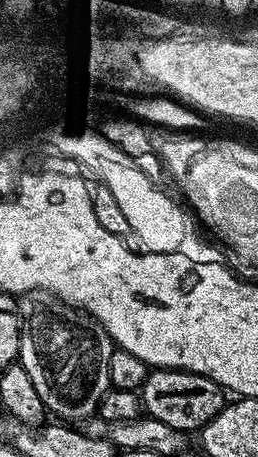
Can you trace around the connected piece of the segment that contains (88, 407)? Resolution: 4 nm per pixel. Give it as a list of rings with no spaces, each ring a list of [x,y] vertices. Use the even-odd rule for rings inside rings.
[[[49,292],[21,295],[17,303],[22,319],[18,362],[28,372],[47,411],[66,424],[82,424],[95,417],[100,400],[111,389],[108,356],[116,347],[110,334],[92,315],[53,298]]]

